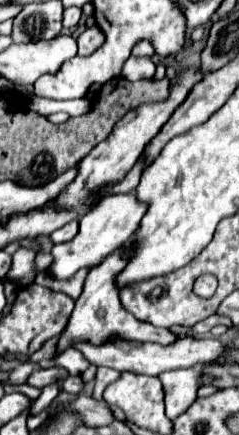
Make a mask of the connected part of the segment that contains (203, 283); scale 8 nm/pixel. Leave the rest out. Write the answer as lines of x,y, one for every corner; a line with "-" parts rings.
201,275
194,283
193,291
204,298
213,296
217,288
217,280
213,275

